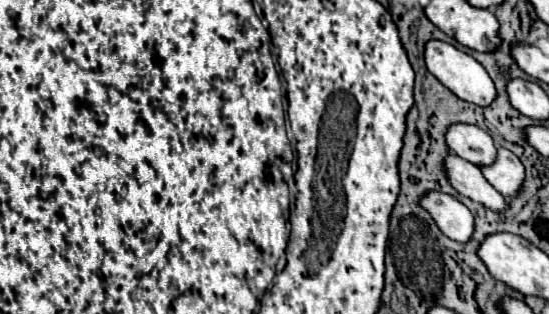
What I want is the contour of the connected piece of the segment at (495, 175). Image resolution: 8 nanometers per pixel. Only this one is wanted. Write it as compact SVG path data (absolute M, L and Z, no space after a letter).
M497 146L497 158L495 158L495 162L487 164L487 166L479 166L479 170L483 172L485 180L497 192L501 192L505 198L515 196L519 192L519 188L521 188L523 164L507 148Z

